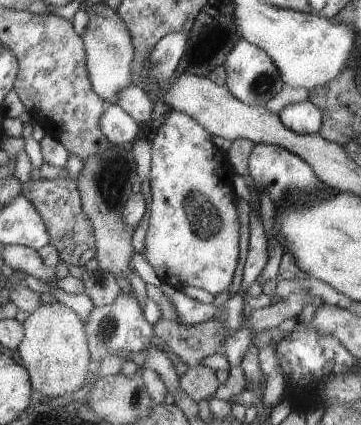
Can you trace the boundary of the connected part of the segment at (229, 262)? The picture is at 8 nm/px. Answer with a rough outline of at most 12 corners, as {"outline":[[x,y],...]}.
{"outline":[[171,111],[150,142],[144,255],[161,283],[231,287],[235,172]]}

